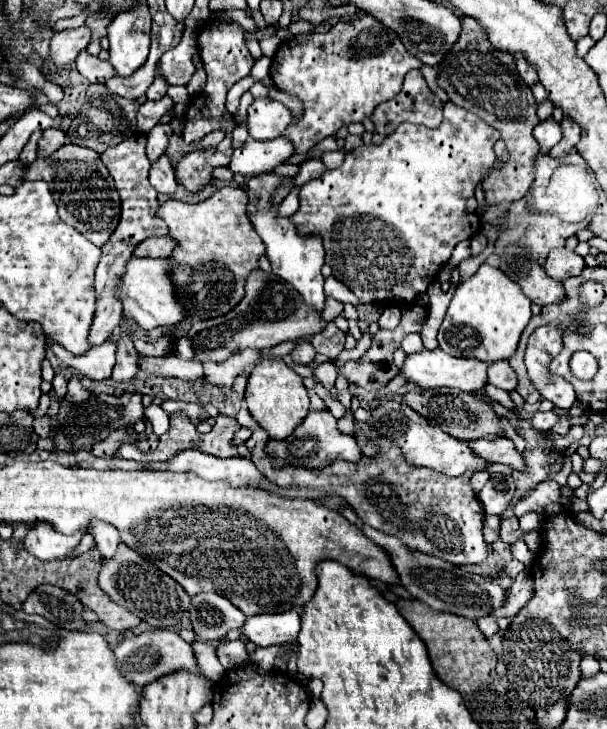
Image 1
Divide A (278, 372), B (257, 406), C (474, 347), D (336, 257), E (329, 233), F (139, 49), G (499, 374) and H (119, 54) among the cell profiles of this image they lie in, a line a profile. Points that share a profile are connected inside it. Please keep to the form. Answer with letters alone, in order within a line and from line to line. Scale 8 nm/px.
A B
C
D E
F H
G

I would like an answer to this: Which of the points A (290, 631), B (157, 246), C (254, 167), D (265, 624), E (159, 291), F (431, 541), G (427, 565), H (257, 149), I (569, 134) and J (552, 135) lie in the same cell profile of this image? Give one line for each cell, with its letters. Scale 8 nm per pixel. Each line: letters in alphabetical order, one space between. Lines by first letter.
A D
B
C H
E
F
G
I
J

